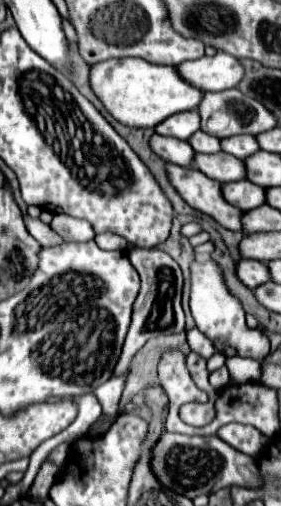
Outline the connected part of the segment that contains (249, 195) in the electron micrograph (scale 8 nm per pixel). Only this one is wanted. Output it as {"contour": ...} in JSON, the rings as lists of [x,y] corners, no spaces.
{"contour":[[[249,180],[227,182],[227,184],[223,184],[223,198],[229,204],[247,212],[251,208],[265,204],[265,188],[259,188],[257,184],[251,184]]]}

